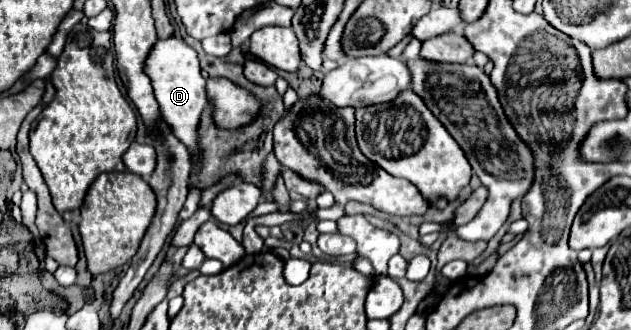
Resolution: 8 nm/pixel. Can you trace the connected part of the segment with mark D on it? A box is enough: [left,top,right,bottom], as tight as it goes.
[145,37,207,151]

